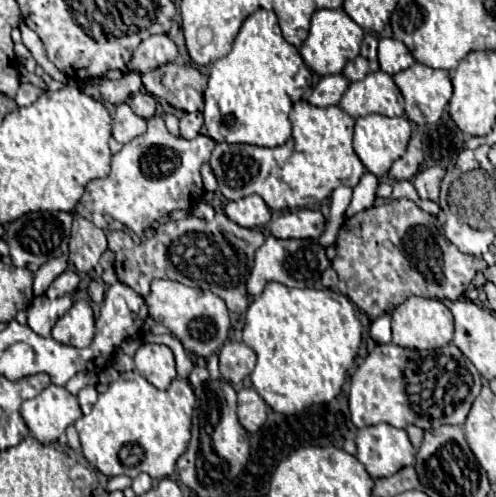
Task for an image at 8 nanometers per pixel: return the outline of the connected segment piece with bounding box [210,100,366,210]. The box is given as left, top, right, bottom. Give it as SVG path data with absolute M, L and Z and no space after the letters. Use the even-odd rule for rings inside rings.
M302 100L294 104L289 119L292 122L292 138L282 146L265 148L250 144L216 144L210 166L226 200L258 194L270 210L294 210L304 208L310 202L326 200L338 186L354 188L358 184L366 168L352 146L352 116L338 106L316 108ZM273 165L279 165L275 167L278 170L268 174Z

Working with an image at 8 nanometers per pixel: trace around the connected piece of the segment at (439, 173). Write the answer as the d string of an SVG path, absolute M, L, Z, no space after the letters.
M432 166L432 168L426 168L420 174L416 174L414 180L412 180L412 184L414 184L418 196L422 200L436 202L438 200L438 192L440 192L442 176L444 176L444 170L440 166Z

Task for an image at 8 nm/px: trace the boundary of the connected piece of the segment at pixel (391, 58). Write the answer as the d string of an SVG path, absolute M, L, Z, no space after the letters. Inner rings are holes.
M380 38L378 62L380 62L380 68L384 72L396 74L400 70L410 68L416 60L412 58L408 48L400 40L396 40L396 38Z

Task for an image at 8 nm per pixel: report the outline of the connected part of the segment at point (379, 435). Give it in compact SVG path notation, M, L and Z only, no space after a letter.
M376 424L358 430L356 458L364 464L372 478L386 478L400 468L414 464L414 446L404 430L388 424Z

